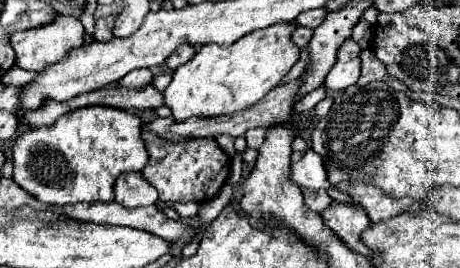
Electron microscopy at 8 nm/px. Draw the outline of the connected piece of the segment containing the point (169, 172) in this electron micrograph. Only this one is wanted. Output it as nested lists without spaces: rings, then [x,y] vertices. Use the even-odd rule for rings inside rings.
[[[143,131],[141,137],[149,153],[149,163],[141,173],[159,191],[159,201],[163,203],[209,201],[221,191],[225,179],[229,177],[231,159],[217,145],[213,137],[197,137],[193,141],[179,141],[179,143],[169,143],[151,131]]]

